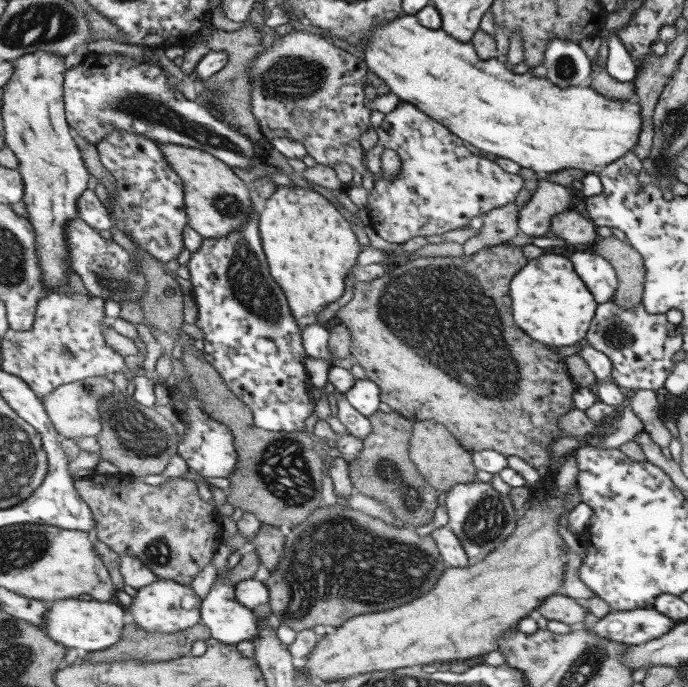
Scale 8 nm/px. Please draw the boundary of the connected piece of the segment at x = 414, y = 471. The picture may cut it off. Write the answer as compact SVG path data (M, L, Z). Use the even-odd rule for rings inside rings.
M395 410L387 414L378 411L369 418L373 426L372 434L364 439L364 450L351 468L357 492L389 504L408 528L429 523L439 507L440 492L429 484L410 457L415 422Z

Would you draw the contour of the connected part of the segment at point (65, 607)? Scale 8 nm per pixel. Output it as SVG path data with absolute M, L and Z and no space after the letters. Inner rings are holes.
M65 599L59 603L51 603L51 610L47 612L42 628L53 640L78 650L80 654L88 654L109 650L119 643L126 632L127 621L127 609L119 604L95 599Z

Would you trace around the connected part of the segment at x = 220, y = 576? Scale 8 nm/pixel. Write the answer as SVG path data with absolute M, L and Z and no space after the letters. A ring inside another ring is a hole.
M233 560L229 564L229 568L225 567L218 572L215 582L213 582L210 591L202 602L202 622L207 625L212 632L212 637L225 644L239 644L245 640L257 642L259 638L259 617L255 610L249 609L247 605L243 605L235 592L236 586L229 579L229 572L236 567L237 560Z

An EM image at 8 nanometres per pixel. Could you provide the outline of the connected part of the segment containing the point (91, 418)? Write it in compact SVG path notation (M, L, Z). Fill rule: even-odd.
M92 376L56 388L54 392L51 392L51 395L45 396L42 400L48 416L61 437L77 440L83 437L97 438L103 431L104 424L99 400L103 403L103 398L111 396L115 390L115 382L111 376Z

